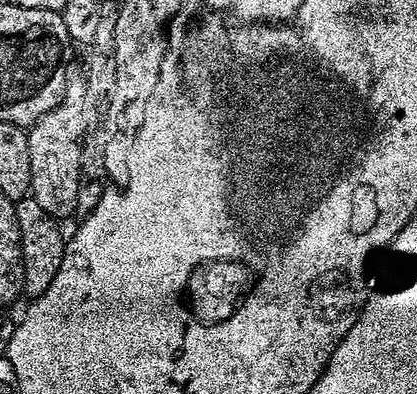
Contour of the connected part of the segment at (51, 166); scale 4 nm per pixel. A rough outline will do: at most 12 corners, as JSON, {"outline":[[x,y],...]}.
{"outline":[[84,93],[28,129],[30,196],[57,219],[82,196],[76,137],[89,136]]}

